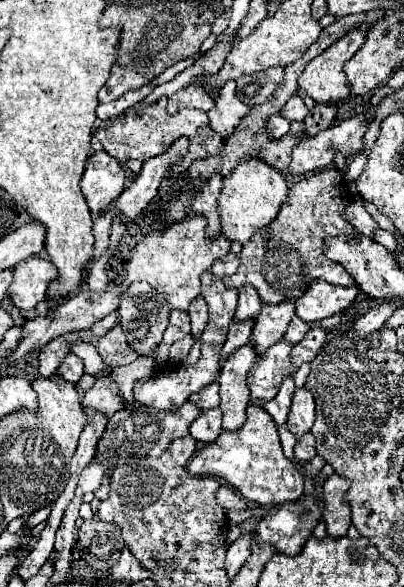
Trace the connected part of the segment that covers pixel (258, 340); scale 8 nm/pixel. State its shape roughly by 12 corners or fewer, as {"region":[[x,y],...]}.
{"region":[[292,300],[262,304],[250,338],[258,354],[282,340]]}

